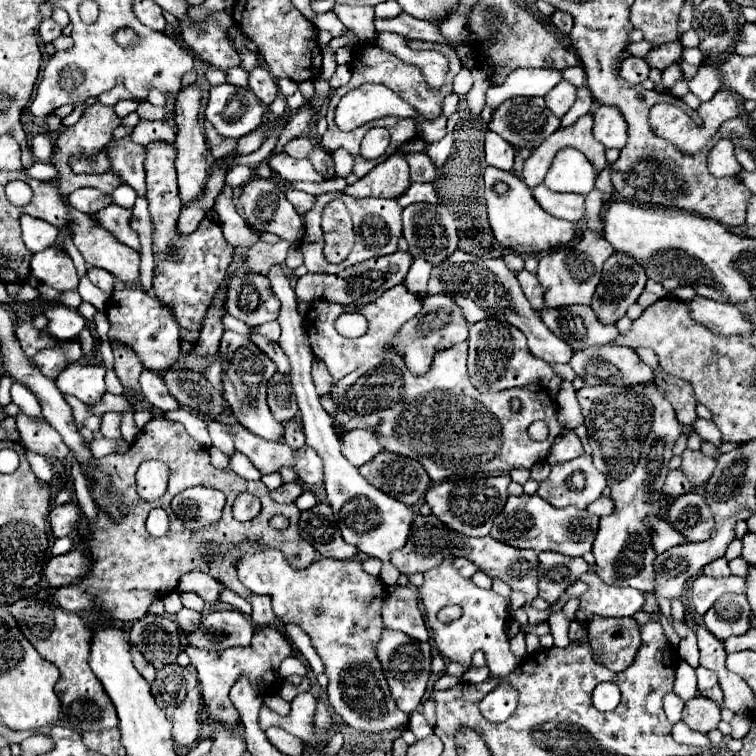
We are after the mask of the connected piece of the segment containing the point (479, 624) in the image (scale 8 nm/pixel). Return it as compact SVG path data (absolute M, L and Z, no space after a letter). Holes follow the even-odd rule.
M445 556L441 566L433 568L431 572L425 572L425 584L419 590L421 602L425 604L425 616L427 624L433 630L435 646L443 656L447 656L451 662L463 664L467 669L471 667L472 657L477 650L485 652L487 666L491 670L491 676L499 676L499 706L481 706L481 714L491 722L503 722L507 720L513 710L517 708L517 692L507 682L507 676L517 668L517 658L509 648L509 638L505 634L505 618L509 614L509 598L503 598L495 594L491 588L479 588L473 584L471 578L463 578L459 570L453 566L453 556ZM457 604L461 606L463 614L459 620L453 620L449 624L441 624L437 620L437 612L443 606Z

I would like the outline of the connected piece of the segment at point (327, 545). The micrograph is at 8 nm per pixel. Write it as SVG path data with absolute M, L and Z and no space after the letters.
M315 504L313 508L301 512L299 520L301 538L307 540L321 556L345 560L357 554L357 548L349 546L337 528L333 510L329 504Z

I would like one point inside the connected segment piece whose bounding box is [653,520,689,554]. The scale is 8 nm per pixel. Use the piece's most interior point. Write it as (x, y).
(666, 536)

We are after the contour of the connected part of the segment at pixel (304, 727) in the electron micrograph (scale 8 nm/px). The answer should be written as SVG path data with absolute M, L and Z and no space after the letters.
M301 692L291 702L291 712L287 716L279 716L263 706L259 712L259 718L261 718L259 724L263 724L263 730L267 730L269 726L281 726L289 734L301 738L307 748L317 750L317 748L325 746L325 742L319 740L317 730L311 724L313 712L315 712L315 696L311 692Z

